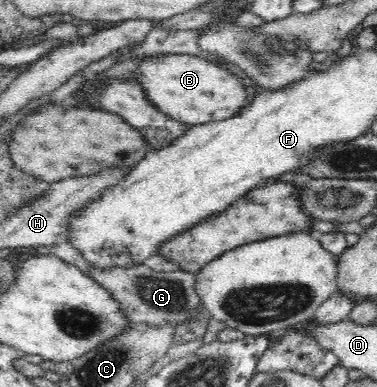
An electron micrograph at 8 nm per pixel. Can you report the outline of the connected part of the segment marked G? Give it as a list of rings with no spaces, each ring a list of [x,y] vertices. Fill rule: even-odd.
[[[146,264],[134,267],[110,267],[110,269],[98,269],[89,265],[90,277],[94,278],[100,286],[108,290],[114,296],[114,300],[120,304],[120,310],[129,324],[151,325],[160,327],[164,323],[184,323],[190,321],[200,307],[201,299],[195,288],[195,274],[185,272],[182,269],[169,272],[156,271]]]

